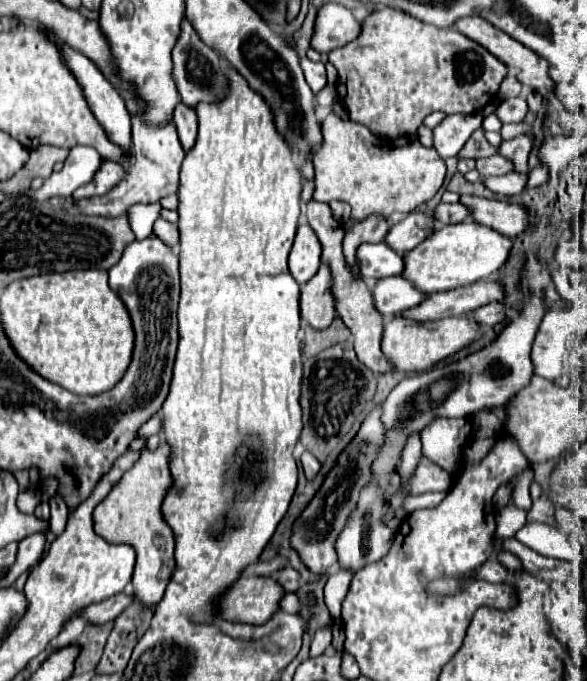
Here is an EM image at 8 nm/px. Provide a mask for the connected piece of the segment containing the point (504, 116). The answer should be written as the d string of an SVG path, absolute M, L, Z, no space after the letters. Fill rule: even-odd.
M508 98L508 100L502 100L498 110L496 110L496 116L508 124L508 122L522 122L524 116L528 112L528 104L524 98Z

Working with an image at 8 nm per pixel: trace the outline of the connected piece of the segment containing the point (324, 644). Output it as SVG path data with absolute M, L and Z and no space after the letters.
M324 626L324 628L316 630L316 634L314 634L314 638L312 638L310 656L314 658L314 656L322 654L322 652L330 646L330 642L332 642L332 626Z

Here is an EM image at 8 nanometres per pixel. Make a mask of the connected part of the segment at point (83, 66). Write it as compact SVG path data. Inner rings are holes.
M60 44L60 48L62 48L62 54L64 54L66 66L74 72L78 82L84 86L84 94L86 94L86 100L88 100L94 116L104 126L110 140L116 142L118 146L122 146L124 150L128 150L130 142L132 142L132 138L130 138L130 114L126 110L126 104L122 102L122 96L118 94L118 90L114 90L114 86L110 86L110 82L106 82L106 76L84 54L80 54L76 50L70 50L70 46L66 46L66 44Z

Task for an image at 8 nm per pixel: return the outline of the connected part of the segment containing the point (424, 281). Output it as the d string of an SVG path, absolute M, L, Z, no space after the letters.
M464 220L460 224L448 224L432 232L430 238L426 238L420 246L416 246L410 254L406 254L406 274L402 276L408 278L418 290L426 294L466 286L484 280L498 268L502 268L510 256L512 244L514 244L512 238L506 238L500 232L490 230L488 226L472 220Z

